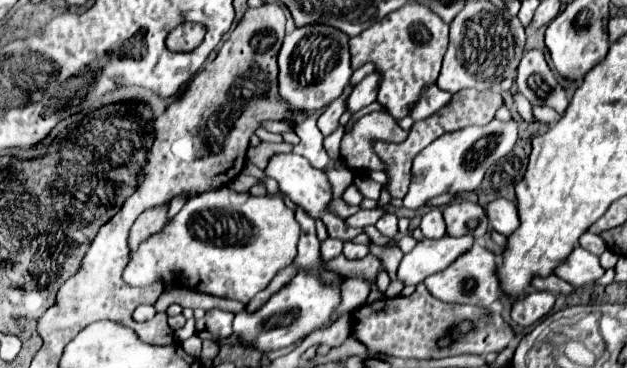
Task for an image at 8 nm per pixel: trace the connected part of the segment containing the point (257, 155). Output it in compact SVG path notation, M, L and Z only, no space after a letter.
M263 142L257 150L249 150L249 152L247 152L247 160L253 162L257 168L265 170L267 164L269 164L269 158L271 158L273 154L281 154L281 152L287 154L287 152L291 152L291 150L293 150L293 146L287 144L287 142L281 142L281 144Z

